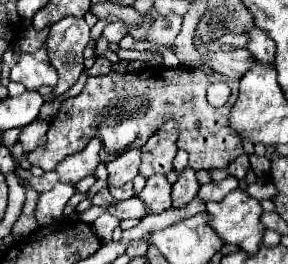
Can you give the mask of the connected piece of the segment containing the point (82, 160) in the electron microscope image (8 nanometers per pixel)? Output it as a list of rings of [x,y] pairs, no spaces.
[[[95,137],[83,151],[79,151],[77,155],[65,157],[55,169],[55,173],[59,175],[59,181],[77,183],[79,179],[91,175],[99,165],[99,149],[101,149],[101,141]]]

